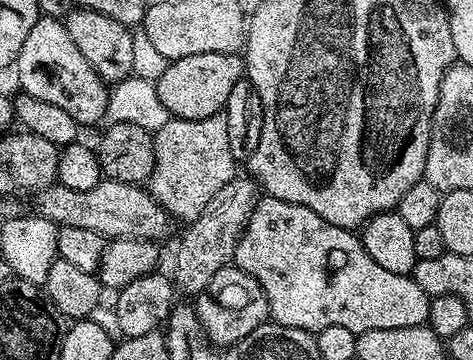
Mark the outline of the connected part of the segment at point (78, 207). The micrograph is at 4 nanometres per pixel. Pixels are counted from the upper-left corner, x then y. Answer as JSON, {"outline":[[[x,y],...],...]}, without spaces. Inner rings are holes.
{"outline":[[[101,178],[94,189],[75,191],[53,185],[39,192],[38,214],[60,227],[78,225],[78,229],[91,229],[109,239],[151,239],[164,241],[172,231],[174,220],[152,196],[151,190],[135,183],[123,183]]]}

